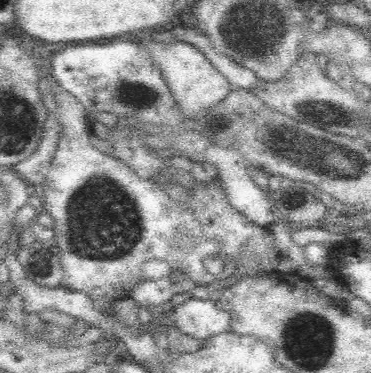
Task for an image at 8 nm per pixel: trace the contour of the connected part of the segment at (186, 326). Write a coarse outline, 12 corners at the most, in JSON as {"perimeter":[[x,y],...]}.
{"perimeter":[[176,300],[168,318],[178,332],[208,340],[230,330],[216,300]]}

